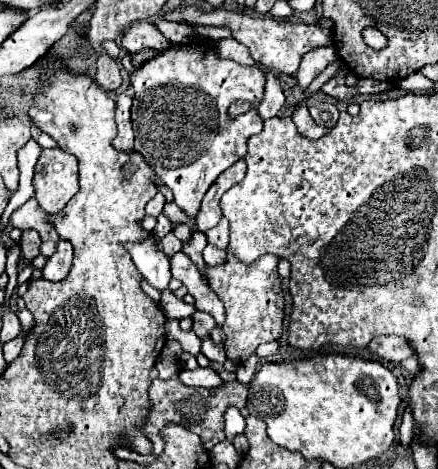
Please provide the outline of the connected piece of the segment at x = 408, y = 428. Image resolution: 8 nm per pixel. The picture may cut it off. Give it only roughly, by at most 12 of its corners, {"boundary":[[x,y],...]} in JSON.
{"boundary":[[408,407],[402,414],[399,442],[406,448],[414,434],[414,420]]}

